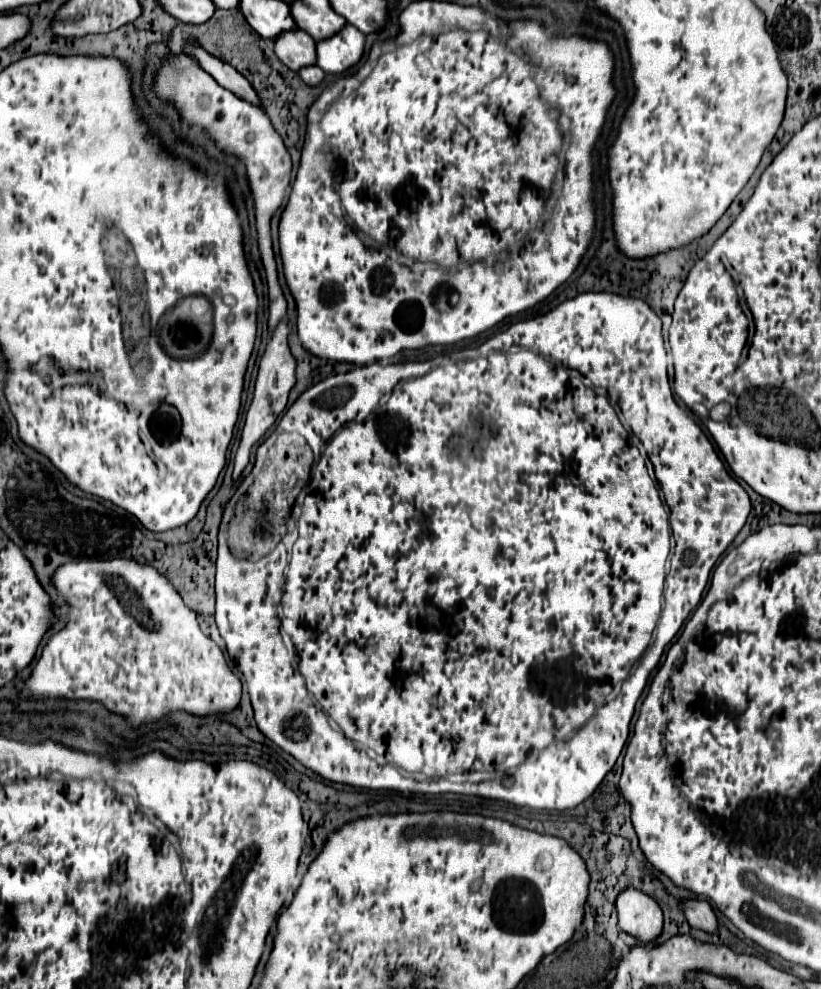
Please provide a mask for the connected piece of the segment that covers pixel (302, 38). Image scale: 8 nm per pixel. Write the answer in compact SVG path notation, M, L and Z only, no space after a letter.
M302 29L300 33L290 33L290 37L280 37L278 41L274 41L274 51L278 59L296 73L302 67L316 65L316 43Z

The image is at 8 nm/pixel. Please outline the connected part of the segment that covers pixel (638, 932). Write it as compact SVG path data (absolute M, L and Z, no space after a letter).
M626 889L618 895L618 925L624 933L636 937L640 943L650 945L662 933L662 909L660 905L640 893L638 889Z

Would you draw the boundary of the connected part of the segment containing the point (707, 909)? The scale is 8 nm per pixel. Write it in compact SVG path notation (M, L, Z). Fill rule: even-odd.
M694 899L684 901L682 909L684 909L684 915L686 915L690 927L702 929L706 933L716 933L718 931L718 921L716 921L716 915L714 915L708 901L694 901Z

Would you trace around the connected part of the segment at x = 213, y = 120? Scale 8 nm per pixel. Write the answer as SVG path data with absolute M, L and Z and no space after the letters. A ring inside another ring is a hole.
M184 55L168 57L168 61L158 71L154 89L162 100L172 101L176 105L178 113L186 119L189 126L208 129L216 137L220 147L228 153L238 155L248 169L248 181L250 181L250 189L254 195L254 209L256 209L260 255L262 255L262 261L266 267L266 279L268 279L270 333L272 333L274 325L282 319L282 315L286 315L286 297L278 283L278 267L274 259L272 233L270 233L272 215L280 209L284 201L284 193L290 185L290 175L292 175L292 161L284 147L284 141L274 131L274 127L270 125L270 119L262 113L262 109L234 97L234 93L220 87L200 65L194 65L194 61L186 59Z

